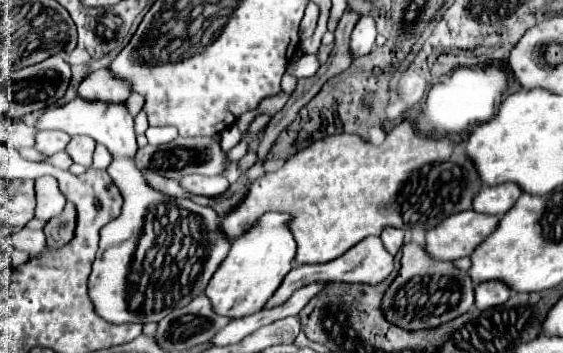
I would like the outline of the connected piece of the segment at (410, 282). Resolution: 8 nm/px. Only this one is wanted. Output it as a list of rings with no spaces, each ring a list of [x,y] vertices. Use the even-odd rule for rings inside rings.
[[[406,243],[402,247],[400,271],[390,283],[382,297],[382,313],[388,323],[402,327],[406,331],[430,329],[464,315],[474,303],[474,285],[470,277],[458,271],[450,261],[436,261],[424,253],[418,243]]]

